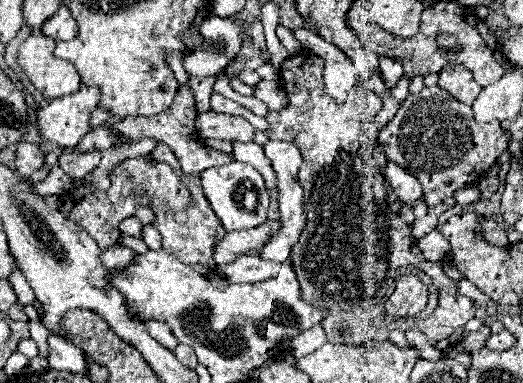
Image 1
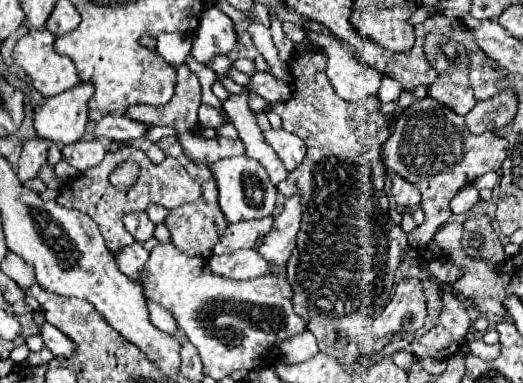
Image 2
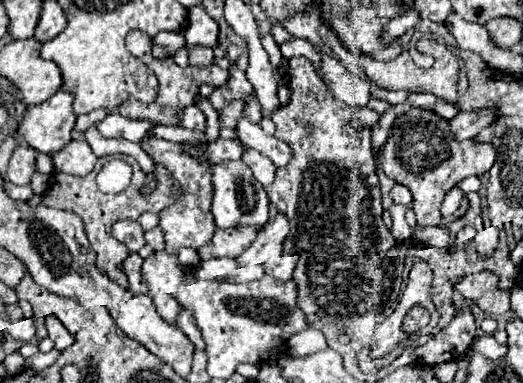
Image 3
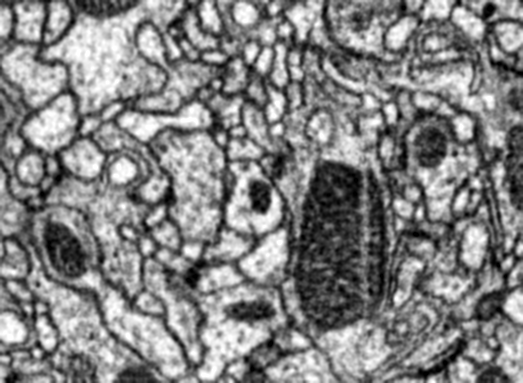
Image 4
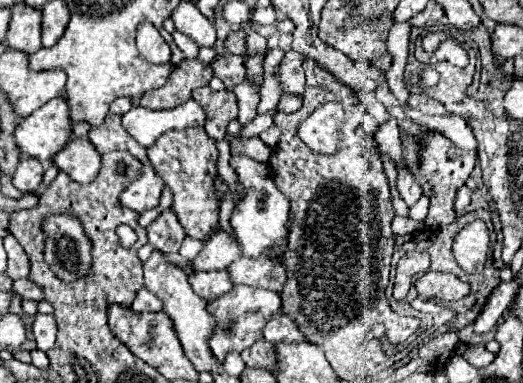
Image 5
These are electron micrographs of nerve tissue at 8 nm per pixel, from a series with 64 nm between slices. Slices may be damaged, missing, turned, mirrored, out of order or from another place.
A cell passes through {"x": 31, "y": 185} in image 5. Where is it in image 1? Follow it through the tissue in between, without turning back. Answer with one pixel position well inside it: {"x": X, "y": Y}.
{"x": 30, "y": 159}

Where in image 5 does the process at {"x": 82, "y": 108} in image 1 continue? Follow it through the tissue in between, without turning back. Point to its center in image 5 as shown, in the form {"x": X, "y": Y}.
{"x": 40, "y": 137}

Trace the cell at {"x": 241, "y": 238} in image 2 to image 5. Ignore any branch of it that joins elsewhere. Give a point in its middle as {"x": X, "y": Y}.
{"x": 219, "y": 250}

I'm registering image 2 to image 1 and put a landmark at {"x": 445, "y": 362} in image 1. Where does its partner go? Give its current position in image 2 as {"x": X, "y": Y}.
{"x": 441, "y": 370}

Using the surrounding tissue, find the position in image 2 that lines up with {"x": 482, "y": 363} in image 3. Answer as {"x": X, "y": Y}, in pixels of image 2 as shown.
{"x": 472, "y": 366}

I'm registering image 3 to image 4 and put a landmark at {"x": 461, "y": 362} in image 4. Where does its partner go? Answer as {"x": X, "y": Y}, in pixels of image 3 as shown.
{"x": 471, "y": 359}

